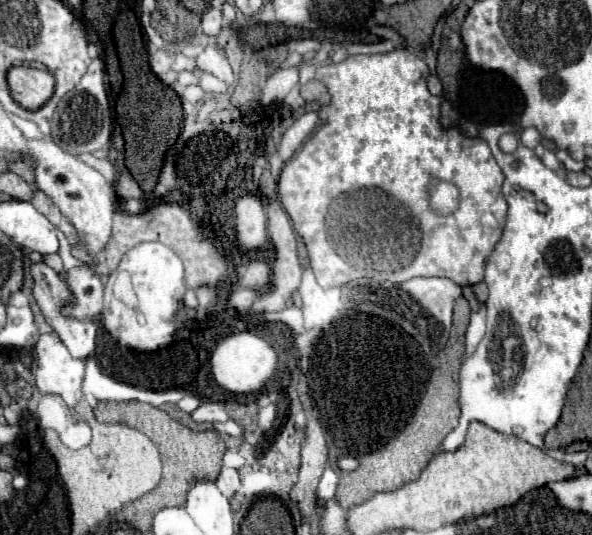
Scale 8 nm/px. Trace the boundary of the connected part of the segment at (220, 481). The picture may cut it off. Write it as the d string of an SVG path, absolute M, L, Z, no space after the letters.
M223 468L219 478L217 478L217 488L227 496L235 496L235 492L239 490L239 474L235 470L229 470L229 468Z

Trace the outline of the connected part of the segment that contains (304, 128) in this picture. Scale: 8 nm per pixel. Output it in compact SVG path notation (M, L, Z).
M305 112L303 116L299 116L293 122L293 126L283 134L283 138L281 138L279 146L277 146L277 156L287 162L295 154L295 150L307 140L307 136L313 132L313 128L317 124L319 124L317 112Z

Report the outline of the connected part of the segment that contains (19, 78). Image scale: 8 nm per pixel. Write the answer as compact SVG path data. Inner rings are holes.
M11 67L7 82L14 100L27 110L41 108L55 88L55 78L43 68Z

